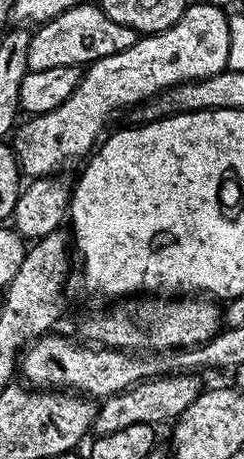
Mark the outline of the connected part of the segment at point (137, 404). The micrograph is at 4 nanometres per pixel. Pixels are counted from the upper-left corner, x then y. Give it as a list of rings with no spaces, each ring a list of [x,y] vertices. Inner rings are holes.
[[[167,374],[161,378],[146,378],[143,382],[137,382],[132,388],[128,388],[119,394],[113,394],[111,398],[101,399],[100,405],[94,412],[95,435],[121,432],[132,424],[148,424],[149,426],[161,427],[161,422],[173,423],[196,400],[204,386],[196,374]]]

